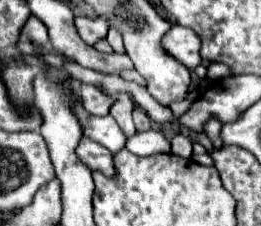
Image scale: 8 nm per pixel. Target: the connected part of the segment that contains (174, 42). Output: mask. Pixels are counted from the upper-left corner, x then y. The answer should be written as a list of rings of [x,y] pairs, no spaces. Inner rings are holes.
[[[172,25],[166,33],[166,39],[162,39],[162,49],[166,53],[174,55],[176,61],[186,65],[188,69],[194,69],[200,65],[200,39],[192,29],[186,29],[182,25]]]

